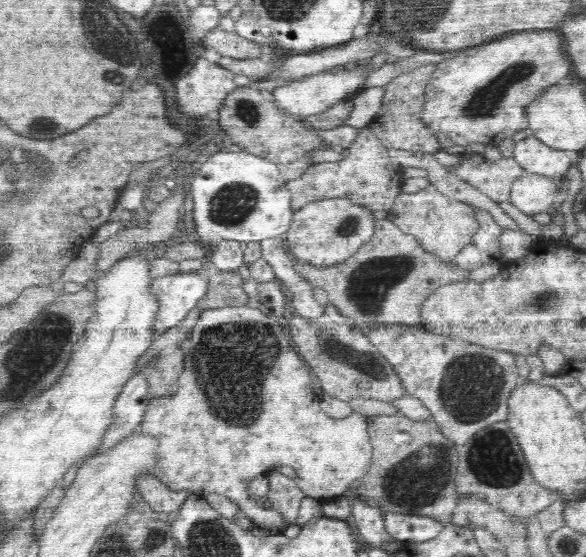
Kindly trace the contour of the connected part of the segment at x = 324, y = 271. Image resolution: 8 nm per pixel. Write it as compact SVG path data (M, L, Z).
M385 215L376 219L371 240L360 246L347 260L330 267L297 262L293 269L314 287L326 290L329 302L342 316L351 319L365 336L374 327L421 326L419 306L429 298L429 294L443 284L465 280L472 275L456 265L441 262L436 256L427 254L413 235L404 233Z

